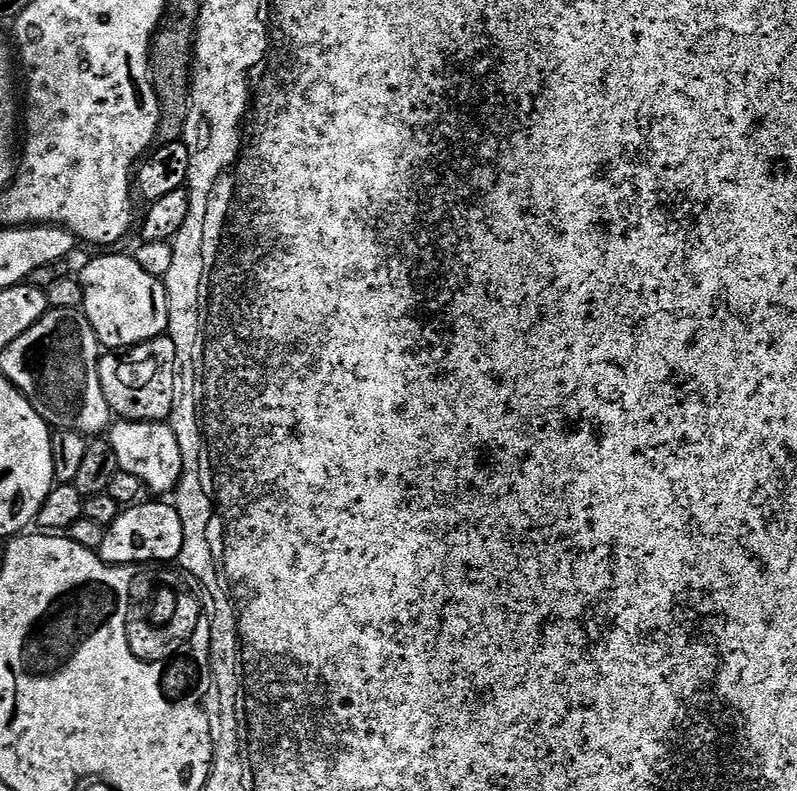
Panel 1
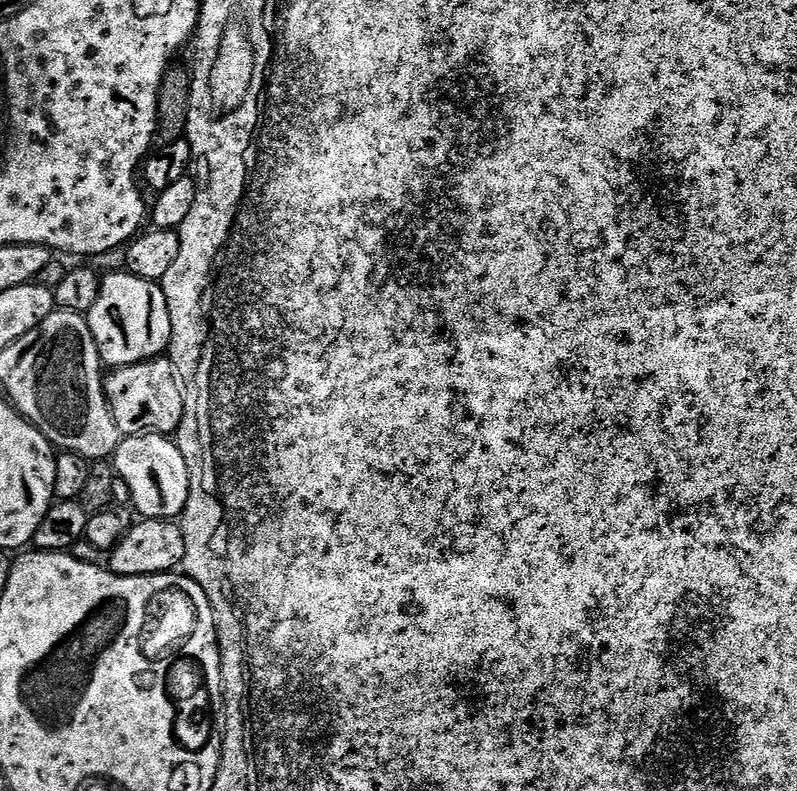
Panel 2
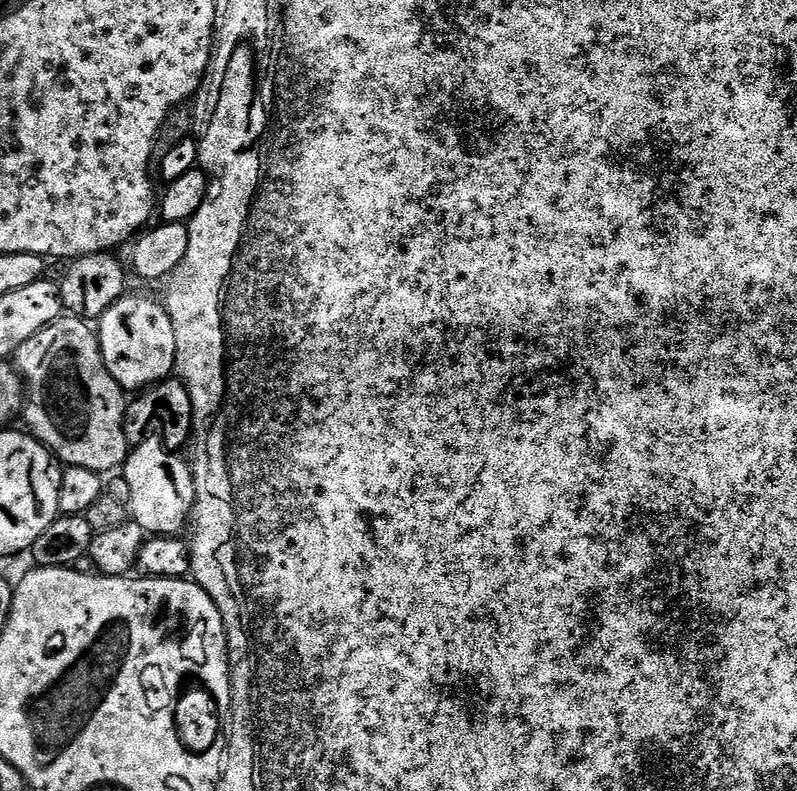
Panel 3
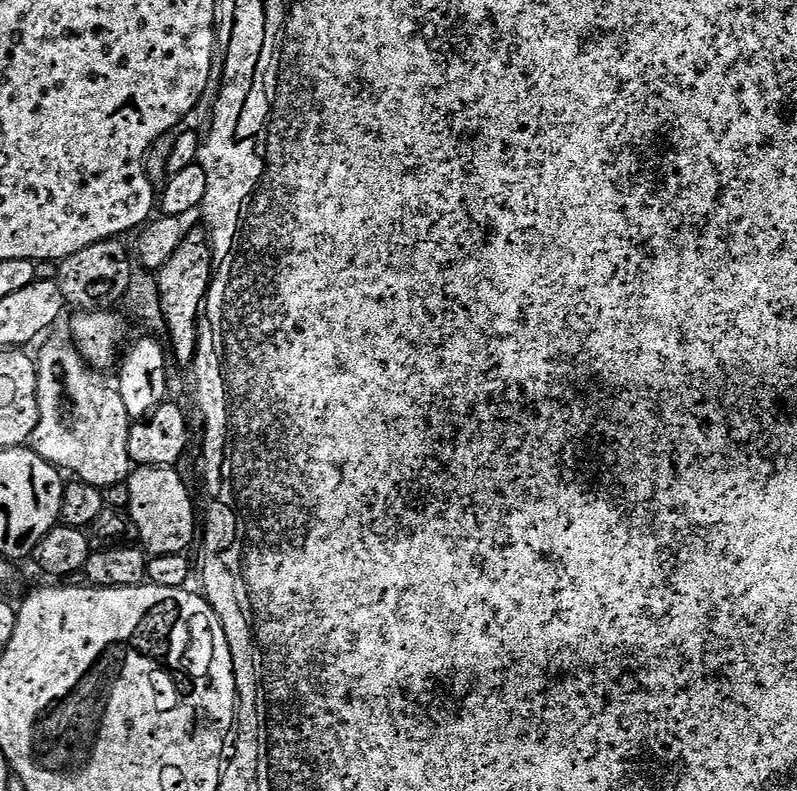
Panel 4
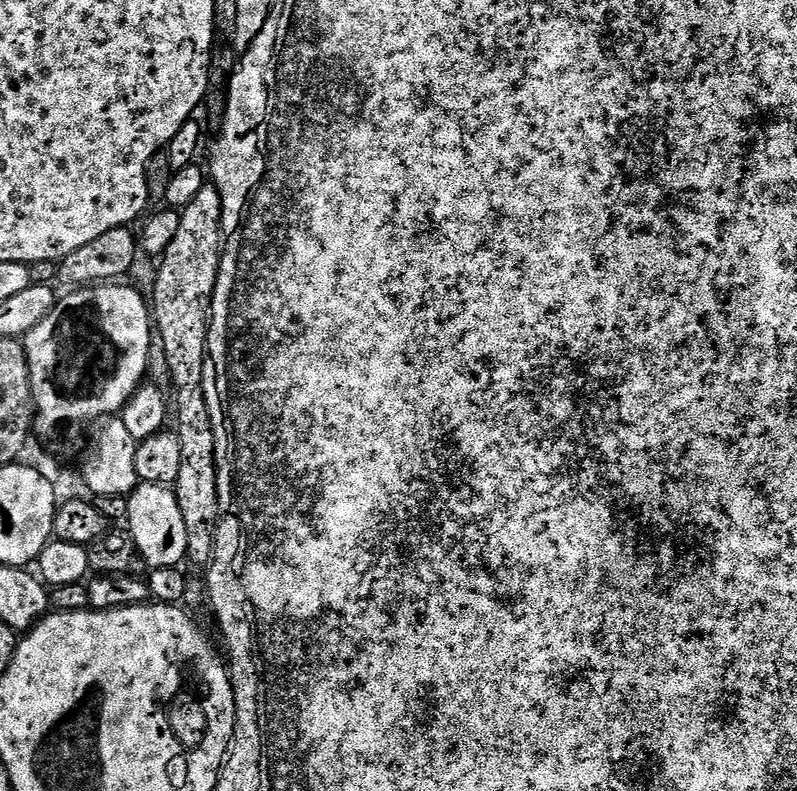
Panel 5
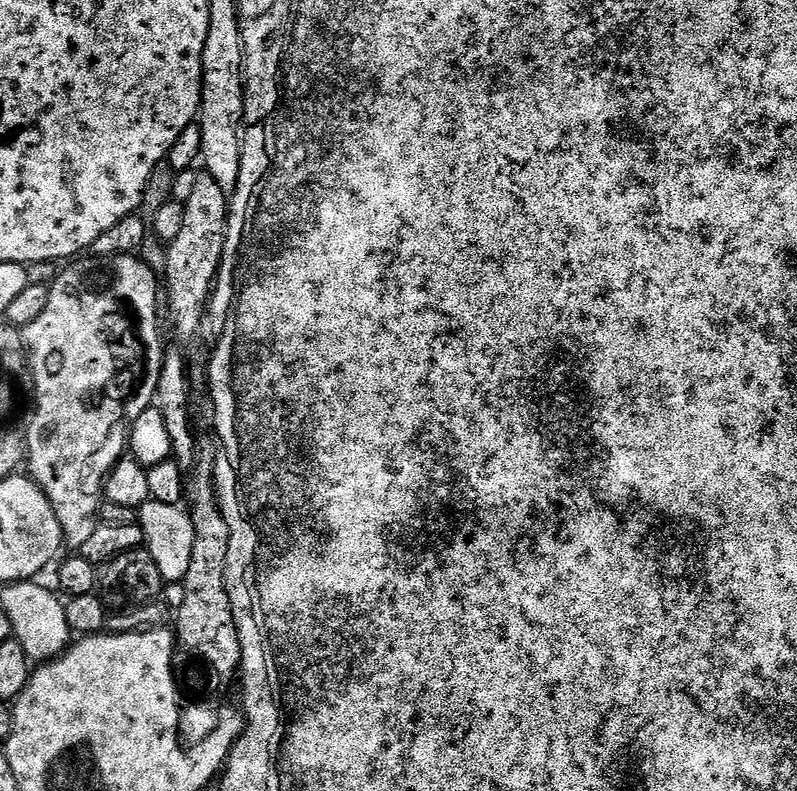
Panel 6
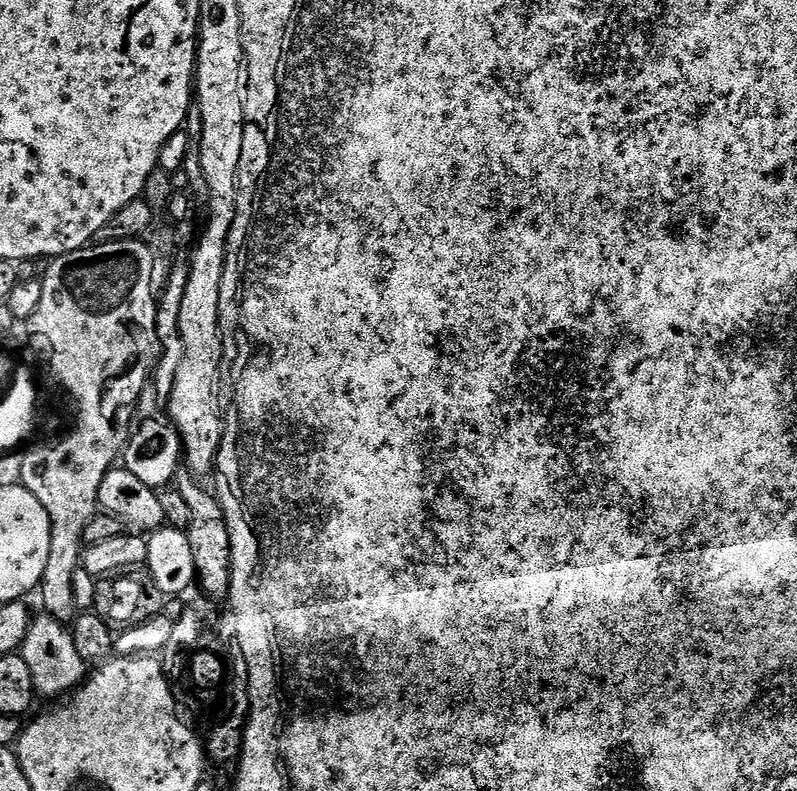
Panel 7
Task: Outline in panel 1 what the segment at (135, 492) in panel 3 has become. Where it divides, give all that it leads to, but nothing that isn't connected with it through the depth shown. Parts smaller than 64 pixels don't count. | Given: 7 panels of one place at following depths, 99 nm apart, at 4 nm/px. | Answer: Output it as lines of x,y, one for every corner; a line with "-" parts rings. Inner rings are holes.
117,419
109,427
106,439
114,454
118,454
121,472
134,474
134,478
141,480
149,493
157,492
157,497
167,497
167,492
168,495
175,493
186,458
178,446
178,438
171,423

